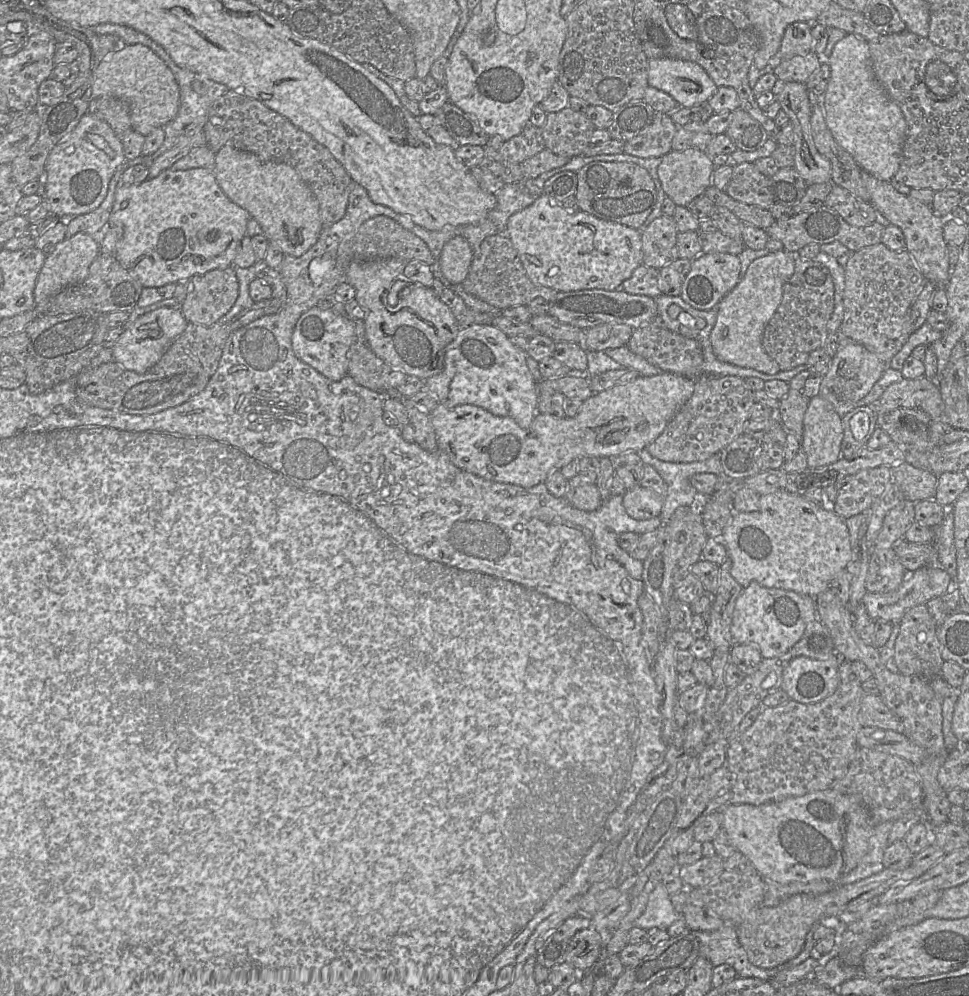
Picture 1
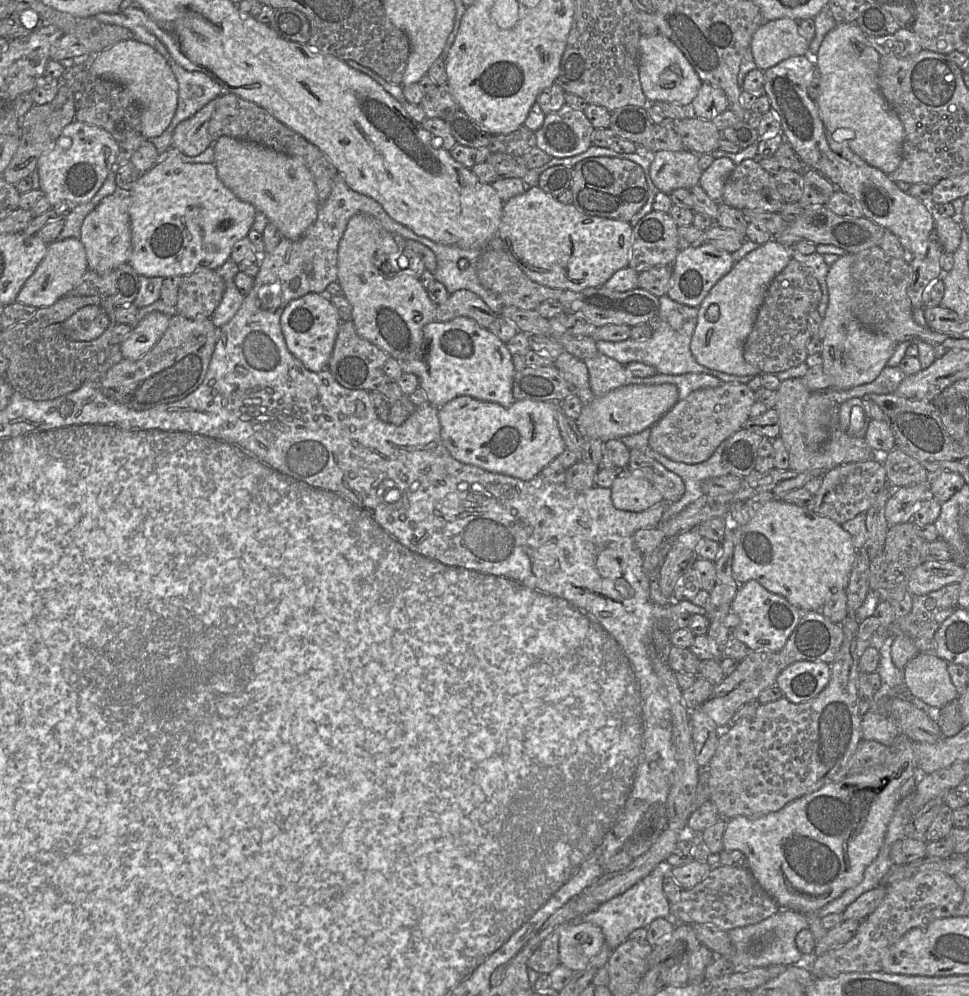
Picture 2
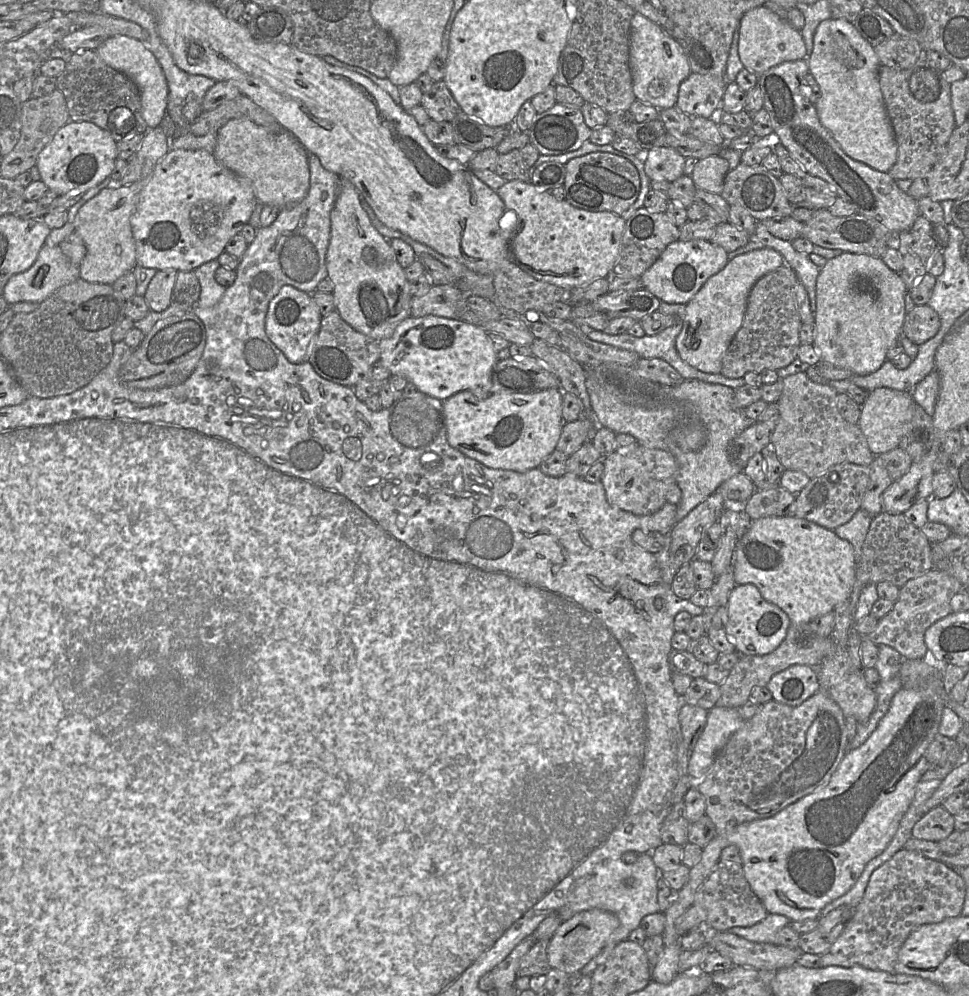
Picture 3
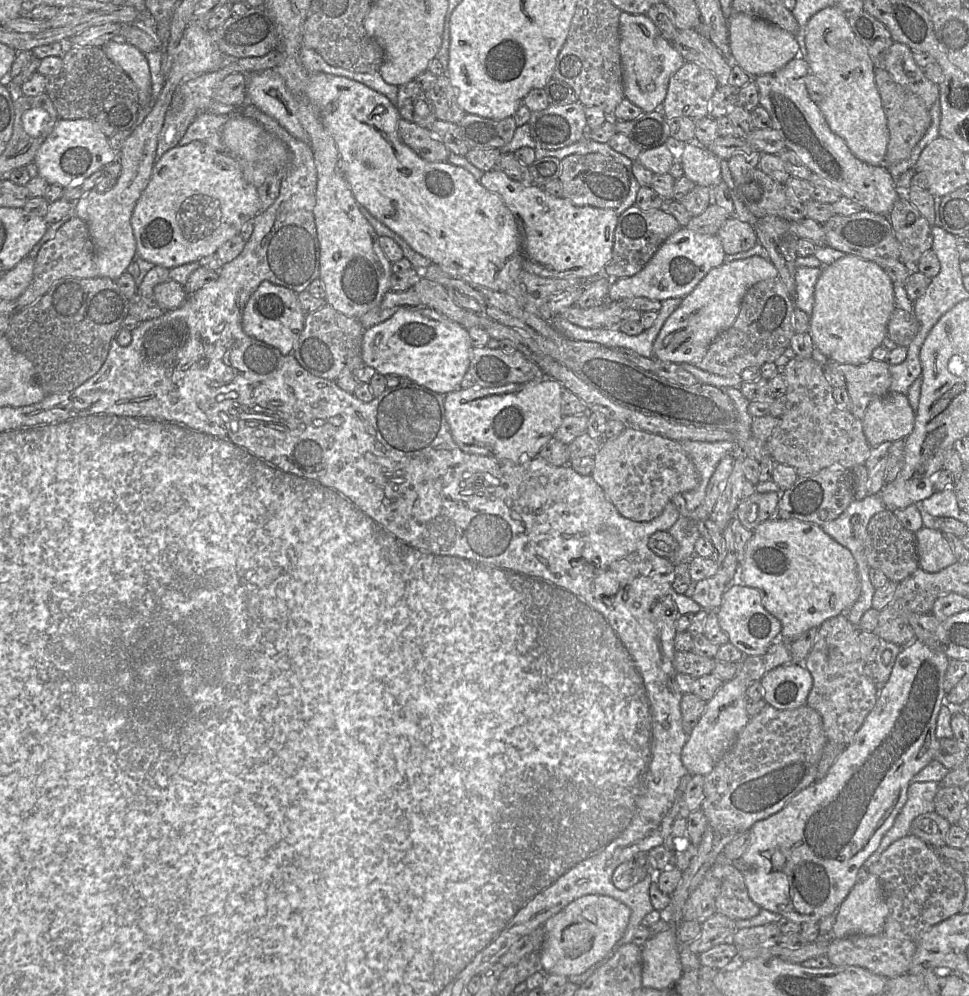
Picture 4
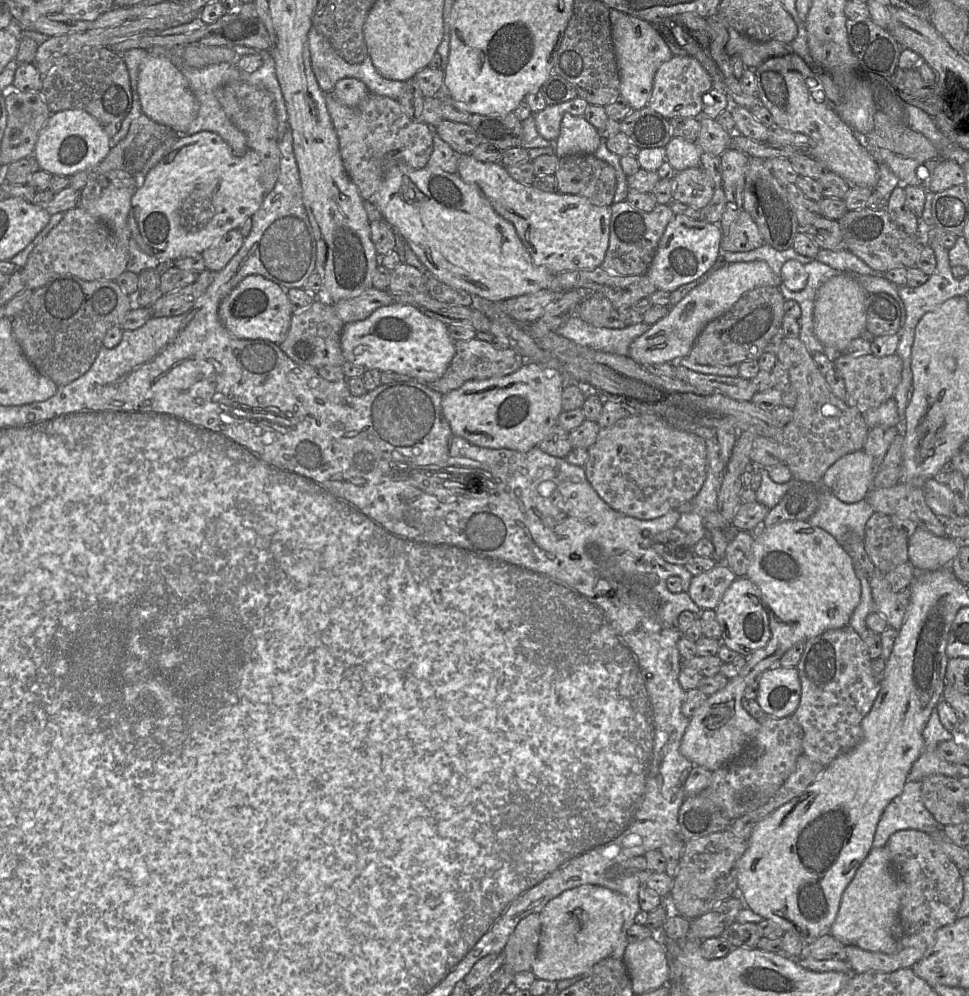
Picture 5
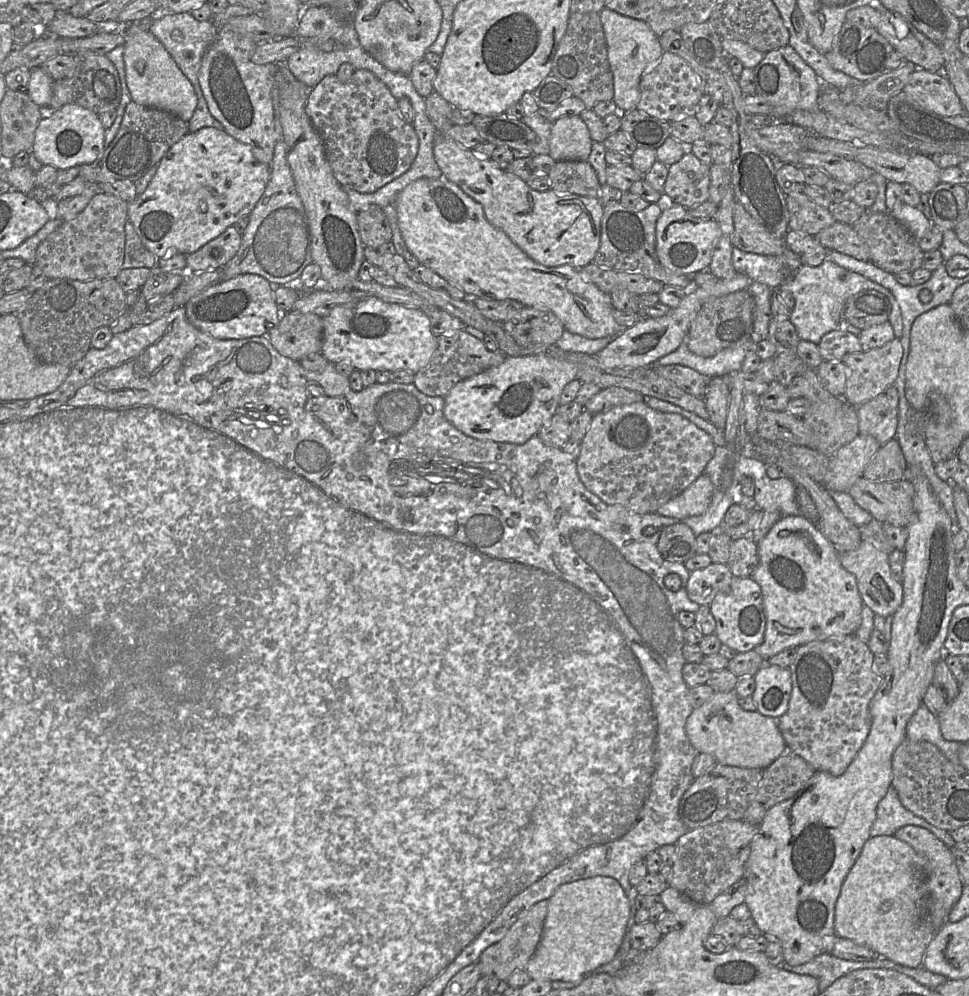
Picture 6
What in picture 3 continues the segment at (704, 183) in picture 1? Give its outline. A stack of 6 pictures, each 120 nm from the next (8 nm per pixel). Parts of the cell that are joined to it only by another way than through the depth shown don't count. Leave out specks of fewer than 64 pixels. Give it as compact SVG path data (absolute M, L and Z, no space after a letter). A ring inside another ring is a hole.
M669 146L644 152L644 170L650 180L672 182L684 175L686 158Z

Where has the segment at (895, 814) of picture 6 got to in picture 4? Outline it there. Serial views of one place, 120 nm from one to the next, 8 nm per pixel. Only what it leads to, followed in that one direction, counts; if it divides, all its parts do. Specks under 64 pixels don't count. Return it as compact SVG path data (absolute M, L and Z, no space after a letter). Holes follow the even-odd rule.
M938 782L910 783L907 790L907 801L894 820L891 828L883 836L877 850L870 855L859 871L862 879L870 866L875 864L881 854L896 840L908 836L913 820L925 813L935 810L934 797L940 787Z

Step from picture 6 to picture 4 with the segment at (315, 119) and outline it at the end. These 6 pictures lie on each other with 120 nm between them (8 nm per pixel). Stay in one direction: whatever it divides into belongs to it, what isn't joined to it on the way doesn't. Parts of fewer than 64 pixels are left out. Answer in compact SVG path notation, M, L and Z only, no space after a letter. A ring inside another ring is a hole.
M400 118L398 135L401 141L428 162L446 162L451 152L428 129Z

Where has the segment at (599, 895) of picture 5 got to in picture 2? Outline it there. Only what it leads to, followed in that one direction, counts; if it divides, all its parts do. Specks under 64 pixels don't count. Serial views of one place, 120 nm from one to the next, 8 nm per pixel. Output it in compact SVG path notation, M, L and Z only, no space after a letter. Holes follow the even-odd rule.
M574 921L562 925L559 961L571 971L584 969L605 945L602 929L590 922Z

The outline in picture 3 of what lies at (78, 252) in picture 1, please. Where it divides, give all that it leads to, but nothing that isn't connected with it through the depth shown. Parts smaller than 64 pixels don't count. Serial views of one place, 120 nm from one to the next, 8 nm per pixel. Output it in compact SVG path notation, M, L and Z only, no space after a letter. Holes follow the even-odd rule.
M44 245L34 264L26 271L13 275L4 285L2 297L8 305L18 302L42 303L60 287L80 278L80 267L74 266L58 245Z

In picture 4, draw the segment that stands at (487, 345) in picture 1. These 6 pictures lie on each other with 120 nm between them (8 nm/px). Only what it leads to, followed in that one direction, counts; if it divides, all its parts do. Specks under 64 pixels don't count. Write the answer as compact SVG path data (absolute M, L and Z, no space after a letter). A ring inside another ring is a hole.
M422 308L397 311L384 322L365 329L362 360L384 376L395 374L446 395L461 388L472 348L467 328L433 309Z

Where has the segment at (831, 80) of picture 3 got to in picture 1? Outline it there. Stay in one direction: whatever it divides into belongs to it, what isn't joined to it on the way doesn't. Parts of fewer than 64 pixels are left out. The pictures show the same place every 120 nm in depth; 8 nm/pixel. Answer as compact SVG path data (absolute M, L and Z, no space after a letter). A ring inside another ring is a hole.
M847 34L835 44L827 62L831 69L824 94L824 117L828 129L837 144L846 150L864 171L877 179L890 182L900 166L906 140L906 121L899 106L888 97L874 75L868 43L854 34Z

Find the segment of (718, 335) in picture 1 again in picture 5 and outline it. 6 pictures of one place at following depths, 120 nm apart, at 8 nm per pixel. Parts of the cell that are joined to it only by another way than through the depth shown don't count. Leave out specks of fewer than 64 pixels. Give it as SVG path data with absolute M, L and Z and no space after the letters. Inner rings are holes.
M763 260L725 264L691 290L664 318L636 338L630 345L628 356L641 366L670 363L677 358L689 356L703 328L727 312L744 293L761 286L779 287L781 284L781 277L777 276Z

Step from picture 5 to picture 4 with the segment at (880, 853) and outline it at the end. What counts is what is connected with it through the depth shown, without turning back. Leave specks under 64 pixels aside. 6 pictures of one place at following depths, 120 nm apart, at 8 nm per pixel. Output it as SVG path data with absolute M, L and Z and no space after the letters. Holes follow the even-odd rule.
M866 871L838 907L830 937L877 935L883 930L888 914L889 907L878 878Z

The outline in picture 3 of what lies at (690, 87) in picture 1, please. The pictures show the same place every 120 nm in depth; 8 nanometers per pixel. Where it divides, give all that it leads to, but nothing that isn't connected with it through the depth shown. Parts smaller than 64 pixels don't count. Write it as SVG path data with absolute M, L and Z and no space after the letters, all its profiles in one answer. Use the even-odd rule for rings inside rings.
M637 12L630 23L629 63L636 99L658 109L676 105L679 86L692 72L679 43L660 26Z

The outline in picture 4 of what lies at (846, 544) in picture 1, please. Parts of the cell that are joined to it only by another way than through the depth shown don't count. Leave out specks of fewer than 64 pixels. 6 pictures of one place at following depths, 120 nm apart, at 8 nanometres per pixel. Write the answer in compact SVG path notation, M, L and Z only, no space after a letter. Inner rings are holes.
M777 517L760 523L752 531L752 537L746 545L743 560L739 563L737 582L741 585L753 587L758 590L763 607L781 622L781 636L788 642L793 641L810 628L818 628L823 622L830 618L839 614L846 614L856 602L861 592L856 563L853 555L847 548L826 534L819 525L799 520L784 520Z

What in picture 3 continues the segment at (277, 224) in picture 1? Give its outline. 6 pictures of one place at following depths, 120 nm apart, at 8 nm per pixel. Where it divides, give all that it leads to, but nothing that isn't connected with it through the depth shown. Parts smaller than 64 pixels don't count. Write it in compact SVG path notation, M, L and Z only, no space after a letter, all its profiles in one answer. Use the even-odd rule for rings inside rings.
M231 119L217 132L216 160L243 178L263 205L280 210L301 202L310 186L308 152L290 132L273 130L249 119Z

